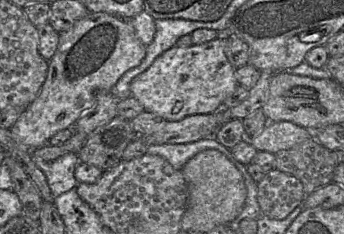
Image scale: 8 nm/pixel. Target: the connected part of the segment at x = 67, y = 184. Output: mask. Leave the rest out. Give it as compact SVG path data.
M67 153L52 162L43 161L33 154L36 166L44 173L53 198L76 189L75 169L80 163L78 154Z

